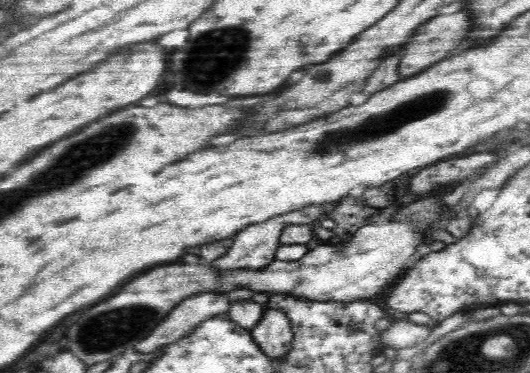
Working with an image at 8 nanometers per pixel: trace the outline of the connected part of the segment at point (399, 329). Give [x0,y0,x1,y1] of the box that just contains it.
[381,321,433,349]

